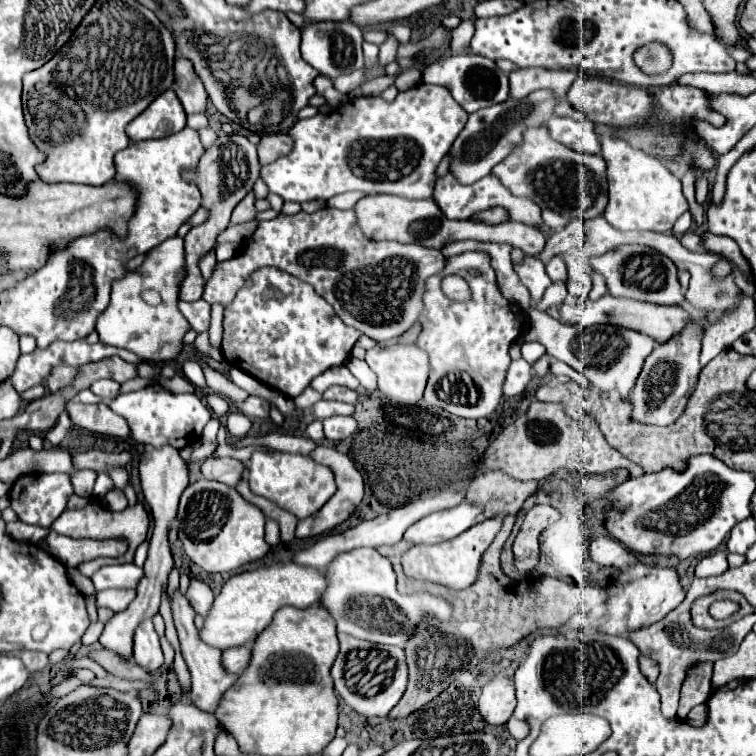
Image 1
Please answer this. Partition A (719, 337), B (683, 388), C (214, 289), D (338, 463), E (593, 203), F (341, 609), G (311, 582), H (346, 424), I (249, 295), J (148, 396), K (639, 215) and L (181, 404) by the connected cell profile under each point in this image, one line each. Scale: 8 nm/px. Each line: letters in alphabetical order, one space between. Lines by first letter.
A
B
C
D
E
F
G
H
I
J L
K

